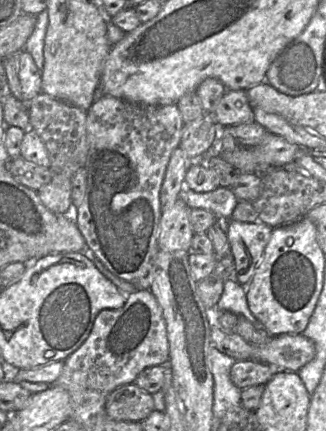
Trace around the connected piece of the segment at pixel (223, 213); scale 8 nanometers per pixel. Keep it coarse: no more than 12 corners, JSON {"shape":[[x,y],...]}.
{"shape":[[228,187],[198,193],[184,188],[180,198],[229,221],[238,199]]}

